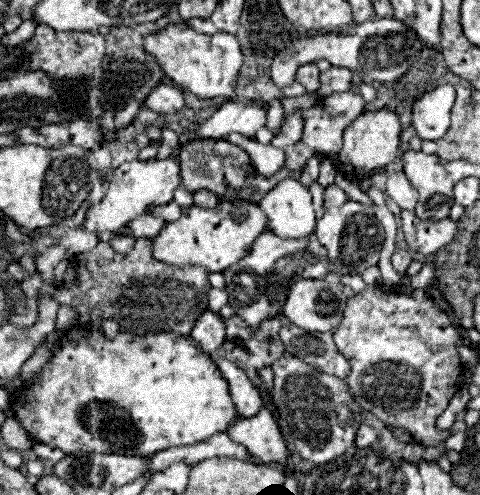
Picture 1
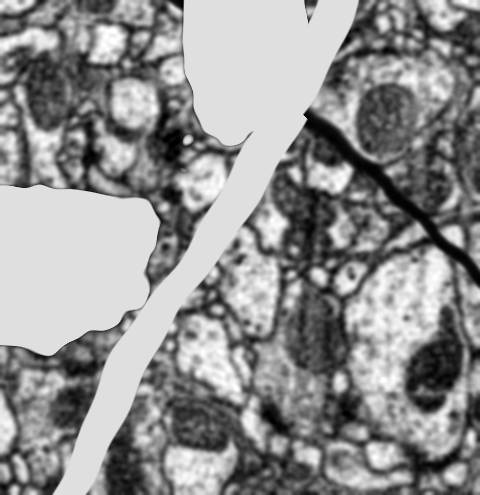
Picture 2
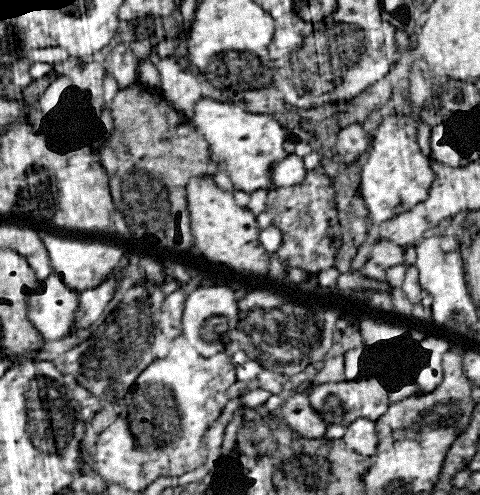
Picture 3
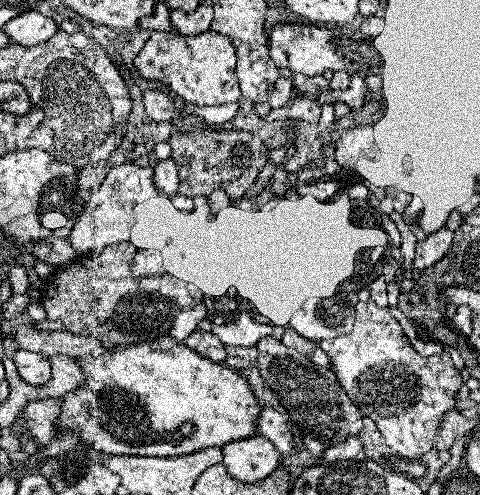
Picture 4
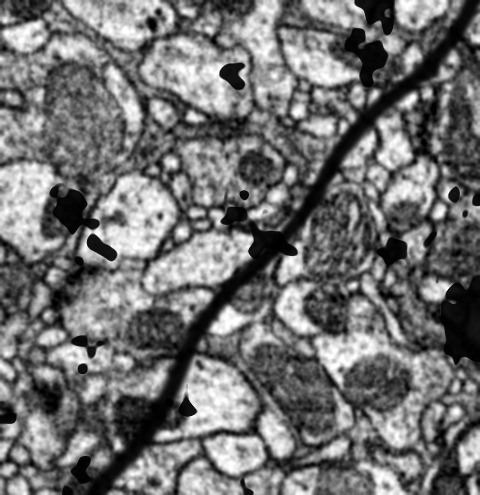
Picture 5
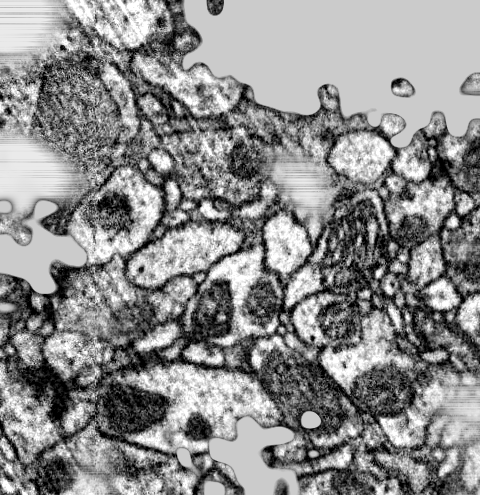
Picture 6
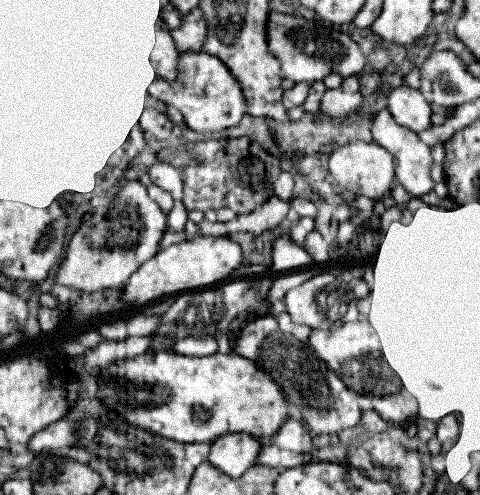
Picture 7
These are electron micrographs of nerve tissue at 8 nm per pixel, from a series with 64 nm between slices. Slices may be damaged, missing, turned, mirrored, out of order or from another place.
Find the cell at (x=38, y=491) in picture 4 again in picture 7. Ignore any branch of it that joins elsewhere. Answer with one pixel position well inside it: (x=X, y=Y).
(x=18, y=493)

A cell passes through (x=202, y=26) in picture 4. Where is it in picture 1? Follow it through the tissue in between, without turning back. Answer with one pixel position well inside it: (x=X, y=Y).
(x=204, y=7)

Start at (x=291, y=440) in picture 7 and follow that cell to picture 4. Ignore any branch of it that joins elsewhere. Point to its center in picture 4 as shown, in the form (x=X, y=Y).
(x=271, y=425)

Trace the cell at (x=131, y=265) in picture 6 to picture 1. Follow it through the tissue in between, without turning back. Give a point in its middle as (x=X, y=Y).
(x=215, y=239)

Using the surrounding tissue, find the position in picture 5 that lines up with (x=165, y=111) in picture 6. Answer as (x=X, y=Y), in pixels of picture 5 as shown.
(x=173, y=117)

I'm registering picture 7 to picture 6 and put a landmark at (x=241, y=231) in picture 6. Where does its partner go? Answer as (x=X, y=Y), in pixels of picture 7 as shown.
(x=244, y=241)

